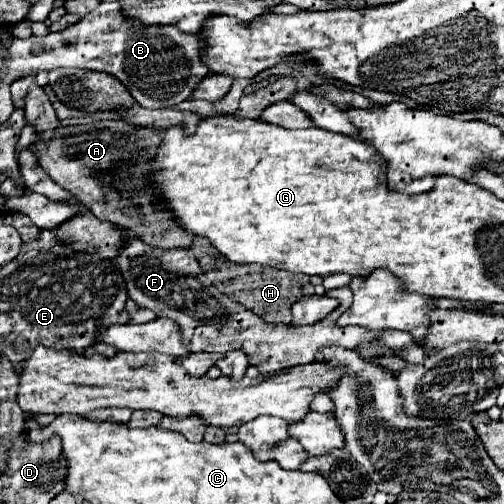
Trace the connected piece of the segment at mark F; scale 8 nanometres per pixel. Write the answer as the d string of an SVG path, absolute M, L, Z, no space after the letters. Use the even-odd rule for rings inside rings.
M129 230L127 244L121 248L117 258L117 268L121 270L129 298L139 306L157 312L161 318L169 318L181 326L183 344L191 352L229 352L243 350L251 366L257 366L261 374L279 372L299 364L309 364L317 350L323 346L343 346L359 348L359 342L371 336L371 330L359 326L339 328L337 319L353 301L352 291L348 286L327 291L327 295L337 299L340 305L327 318L311 326L285 326L285 324L267 324L261 316L253 314L239 302L225 298L215 286L203 282L203 270L197 266L197 260L189 248L179 248L179 260L175 258L177 250L163 250L141 242L131 236Z

